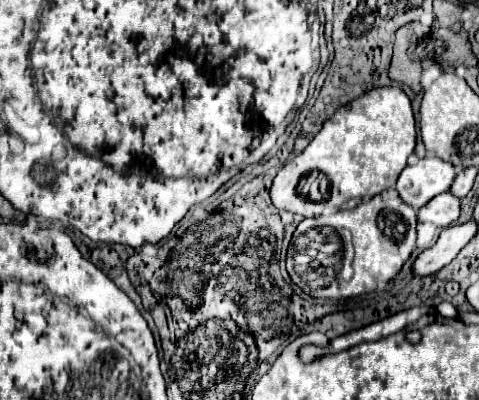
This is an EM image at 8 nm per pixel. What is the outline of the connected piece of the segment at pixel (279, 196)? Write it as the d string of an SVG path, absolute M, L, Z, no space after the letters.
M378 87L340 107L322 129L310 141L310 145L288 161L276 175L270 197L278 209L300 213L306 217L306 205L310 199L298 193L298 183L304 175L318 171L330 181L320 203L324 207L340 207L354 197L374 197L384 189L396 185L400 171L406 167L408 155L416 147L416 125L412 103L400 87Z

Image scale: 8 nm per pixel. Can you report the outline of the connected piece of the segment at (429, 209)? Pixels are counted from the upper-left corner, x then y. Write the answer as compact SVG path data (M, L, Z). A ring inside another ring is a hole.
M450 191L434 197L424 209L418 211L418 221L434 223L438 227L450 227L460 217L460 199L454 197Z

